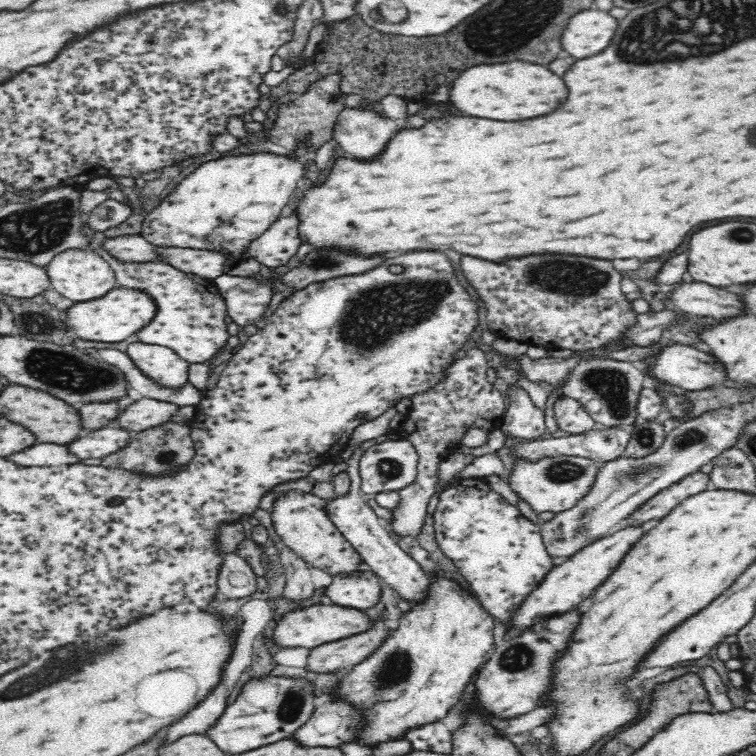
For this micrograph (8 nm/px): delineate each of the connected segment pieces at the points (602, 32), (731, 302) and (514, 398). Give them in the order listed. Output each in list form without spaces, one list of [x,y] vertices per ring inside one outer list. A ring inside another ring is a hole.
[[[584,10],[572,16],[562,38],[562,46],[574,58],[588,58],[602,52],[618,30],[616,18],[602,10]]]
[[[692,282],[678,288],[672,294],[672,306],[696,316],[712,316],[718,320],[746,314],[746,304],[740,294],[702,282]]]
[[[508,384],[508,398],[510,398],[510,406],[504,412],[504,416],[498,422],[498,430],[510,440],[524,440],[524,442],[532,442],[538,438],[546,438],[548,436],[548,428],[546,428],[546,412],[542,412],[538,406],[534,406],[534,402],[530,400],[530,396],[526,394],[526,390],[522,390],[516,384]]]

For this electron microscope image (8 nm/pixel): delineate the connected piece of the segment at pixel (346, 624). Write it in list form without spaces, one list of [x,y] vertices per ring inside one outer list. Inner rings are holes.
[[[318,604],[318,606],[294,608],[288,614],[284,614],[282,620],[274,628],[272,640],[278,646],[284,646],[284,648],[308,648],[308,650],[314,650],[318,646],[338,642],[338,640],[350,638],[354,634],[366,632],[368,628],[370,628],[370,618],[362,610],[350,610],[350,608],[344,608],[344,606]]]

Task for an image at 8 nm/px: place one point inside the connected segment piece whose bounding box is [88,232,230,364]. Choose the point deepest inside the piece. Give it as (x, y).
(191, 319)

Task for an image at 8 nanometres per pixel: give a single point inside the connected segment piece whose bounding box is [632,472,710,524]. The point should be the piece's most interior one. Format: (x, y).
(664, 503)

